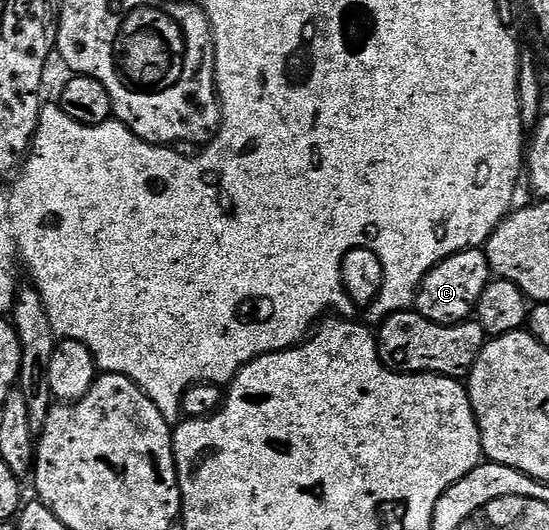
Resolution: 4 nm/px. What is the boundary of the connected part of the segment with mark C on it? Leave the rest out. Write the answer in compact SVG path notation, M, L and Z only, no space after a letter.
M471 249L450 255L435 265L422 278L412 307L419 315L428 317L428 321L437 323L464 323L477 312L480 293L489 285L492 278L490 263L485 250Z

